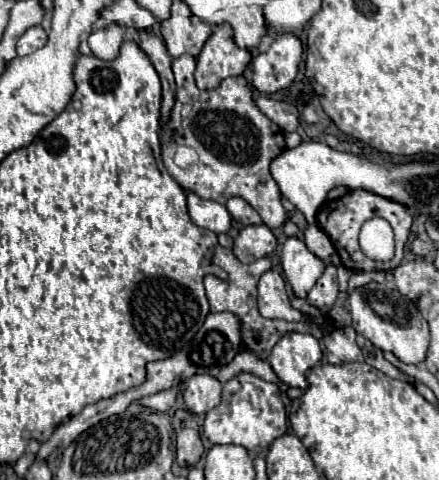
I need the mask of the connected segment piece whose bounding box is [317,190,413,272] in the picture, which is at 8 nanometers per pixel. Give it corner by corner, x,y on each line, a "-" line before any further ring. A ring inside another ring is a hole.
351,190
347,192
343,198
339,200
331,200
331,202
325,202
317,214
317,224
329,234
341,262
345,268
349,270
377,270
379,264
371,258
367,258
361,250
359,250
359,228
363,226
365,220
369,220
371,216
381,216
385,218
387,222
391,222
391,228
395,232
395,240
397,240
397,250
395,250
395,258
389,260
389,262
383,262
383,270
393,270
395,266
399,266
401,258
403,258
403,248
405,248
405,242
409,238
409,228
411,228
411,212
405,204
401,202
395,202
395,200
389,200
389,198
383,198
375,192
369,192
369,190

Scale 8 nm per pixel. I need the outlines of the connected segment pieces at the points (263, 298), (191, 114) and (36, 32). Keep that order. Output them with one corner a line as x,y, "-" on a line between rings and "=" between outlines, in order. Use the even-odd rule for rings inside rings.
269,270
259,280
259,312
265,318
281,318
287,322
299,322
309,320
307,314
295,310
289,302
289,296
285,292
283,278
=
191,54
173,58
171,66
175,74
177,96
171,116
161,128
163,162
171,178
199,198
215,200
219,204
225,204
231,196
239,196
259,212
263,224
267,224
271,230
281,228
285,224
287,210
281,204
279,186
269,172
271,160
285,150
281,128
257,108
245,76
227,78
215,90
199,90
193,78
195,58
-
183,144
195,148
199,154
199,162
191,164
189,168
179,168
173,162
177,146
=
41,26
29,28
17,42
17,56
27,56
47,44
47,32

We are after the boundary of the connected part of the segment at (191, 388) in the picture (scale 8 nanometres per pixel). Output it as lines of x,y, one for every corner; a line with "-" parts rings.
195,374
185,382
183,398
193,414
205,414
221,402
221,382
209,374

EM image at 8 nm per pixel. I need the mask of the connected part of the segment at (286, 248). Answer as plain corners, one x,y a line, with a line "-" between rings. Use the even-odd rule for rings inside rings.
297,236
287,238
287,242
283,244
281,266
295,296
299,298
305,298
309,294
309,290
315,286
317,278
325,270
325,262
319,256
315,256
307,248
307,244

